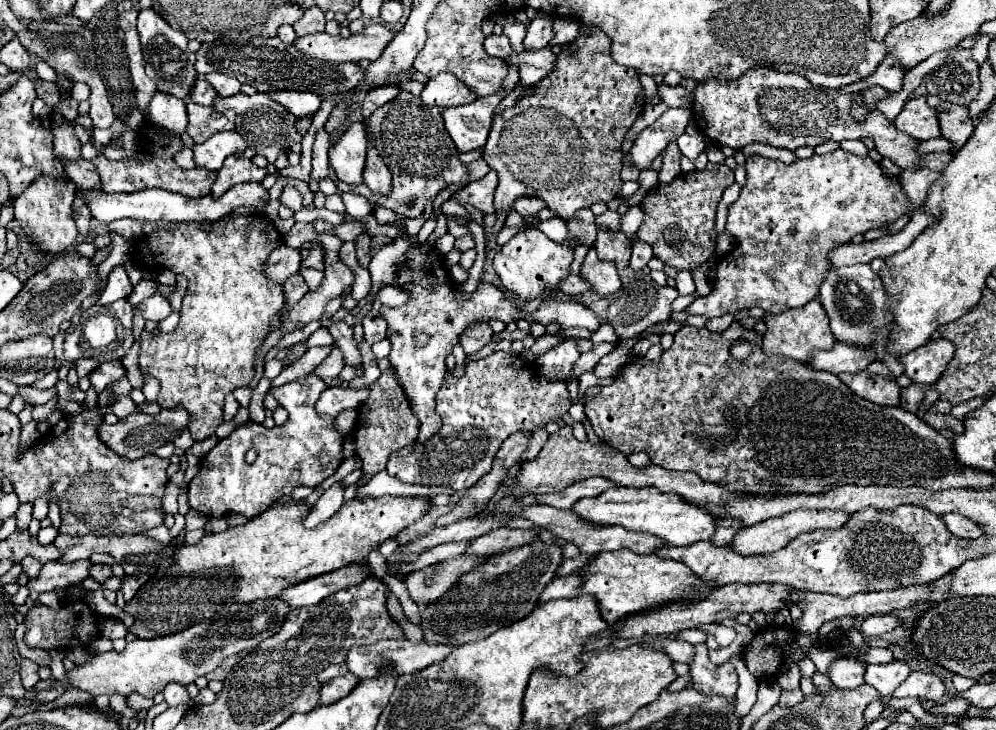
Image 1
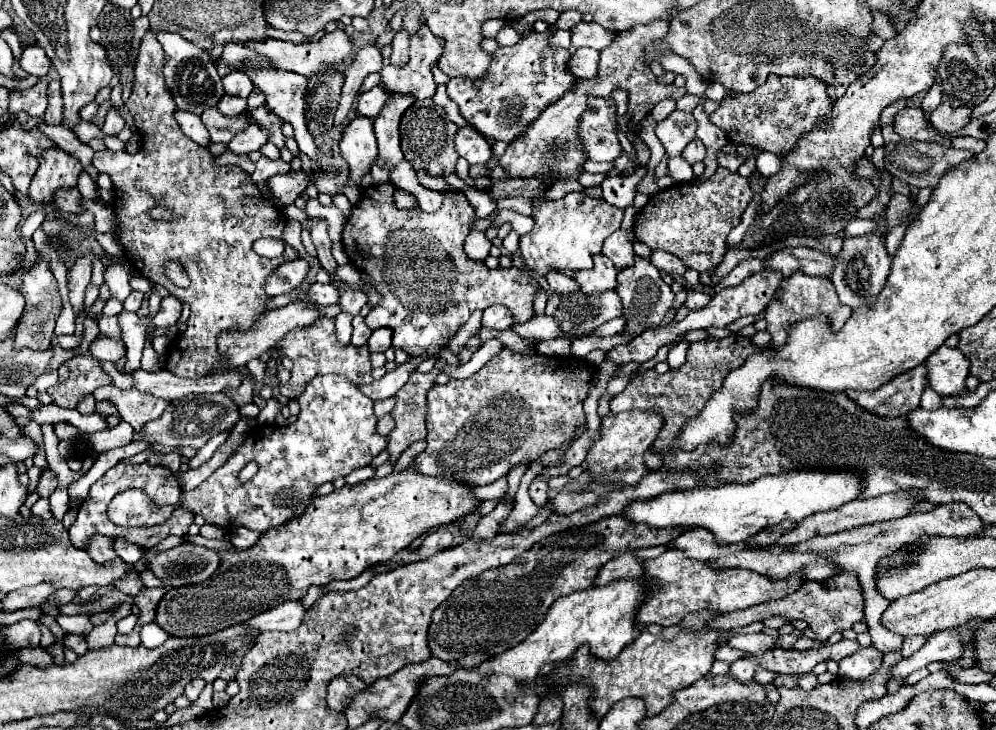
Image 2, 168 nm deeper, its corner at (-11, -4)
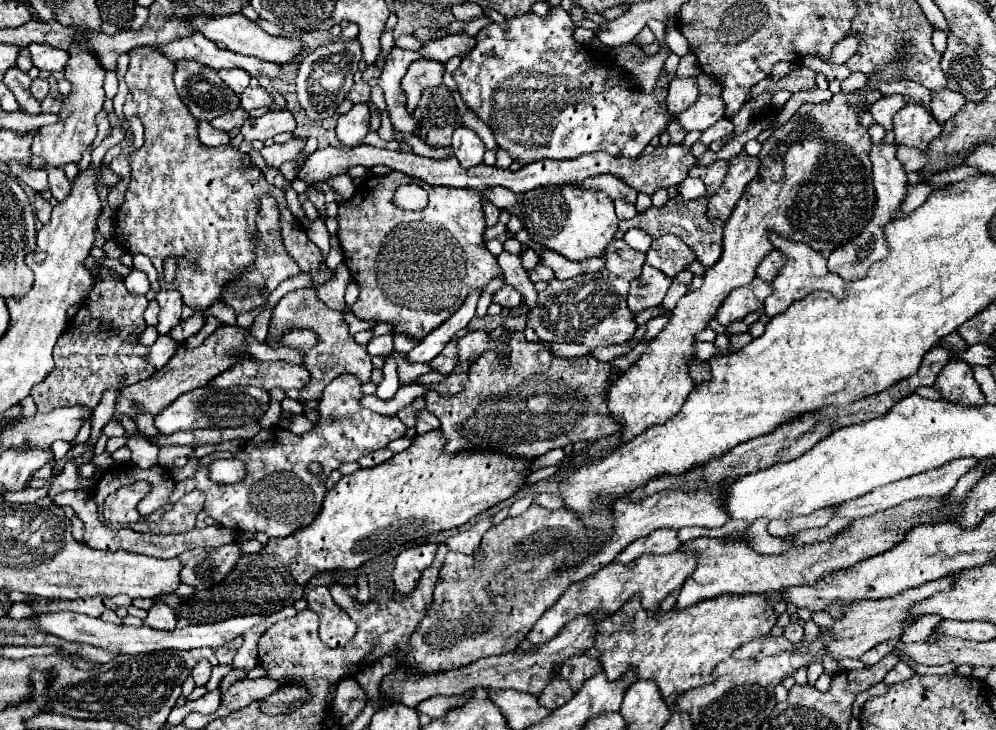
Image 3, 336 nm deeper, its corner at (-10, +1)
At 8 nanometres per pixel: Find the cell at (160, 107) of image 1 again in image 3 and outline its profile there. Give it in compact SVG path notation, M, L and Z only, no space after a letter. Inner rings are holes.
M199 122L199 138L205 146L223 146L223 144L231 142L227 132L215 130L209 122Z

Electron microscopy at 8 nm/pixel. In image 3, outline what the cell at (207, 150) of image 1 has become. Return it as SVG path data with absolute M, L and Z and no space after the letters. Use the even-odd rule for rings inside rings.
M277 110L277 112L267 112L261 118L249 118L243 124L241 134L249 142L253 140L263 142L267 138L273 138L275 134L293 132L293 130L295 130L295 116L289 110Z

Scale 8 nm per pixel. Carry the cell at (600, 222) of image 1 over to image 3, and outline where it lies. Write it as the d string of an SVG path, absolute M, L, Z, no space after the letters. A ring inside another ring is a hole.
M613 240L607 246L603 258L605 258L603 276L575 276L563 282L551 280L547 282L547 288L537 294L537 306L529 310L527 326L537 332L541 342L551 342L551 344L553 342L567 342L567 344L577 342L589 348L597 348L597 346L609 346L609 344L623 344L633 338L637 330L637 322L635 322L635 314L627 308L627 294L629 294L631 280L635 280L641 272L645 254L629 248L625 240Z

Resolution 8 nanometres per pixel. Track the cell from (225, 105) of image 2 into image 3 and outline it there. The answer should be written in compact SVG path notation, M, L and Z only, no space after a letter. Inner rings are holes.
M257 86L257 88L247 88L243 94L241 94L241 108L245 110L253 110L253 108L269 108L273 106L273 96Z

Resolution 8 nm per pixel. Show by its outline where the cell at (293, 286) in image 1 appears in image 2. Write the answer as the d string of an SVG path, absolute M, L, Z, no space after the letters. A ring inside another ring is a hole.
M314 283L310 289L308 289L308 297L310 300L318 305L332 305L337 304L339 299L338 289L333 284L320 284Z

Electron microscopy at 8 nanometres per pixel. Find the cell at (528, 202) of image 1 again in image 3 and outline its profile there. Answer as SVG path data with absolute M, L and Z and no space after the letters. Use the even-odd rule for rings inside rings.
M491 186L491 188L487 188L487 190L483 192L483 196L485 196L487 200L491 200L499 210L503 210L503 208L513 208L515 202L517 202L517 196L515 196L513 192L507 192L507 188L503 188L503 186Z

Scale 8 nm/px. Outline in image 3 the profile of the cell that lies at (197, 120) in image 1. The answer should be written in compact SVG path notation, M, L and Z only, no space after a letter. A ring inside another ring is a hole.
M239 108L239 110L235 110L235 112L229 112L229 114L225 114L225 116L215 118L215 120L211 122L211 126L213 126L213 128L219 128L219 130L223 130L223 132L231 132L233 128L239 128L247 118L249 118L249 112L243 110L243 108Z

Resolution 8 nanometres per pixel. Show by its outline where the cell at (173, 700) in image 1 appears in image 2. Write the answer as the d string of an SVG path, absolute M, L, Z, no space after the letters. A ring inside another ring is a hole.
M196 677L196 679L192 679L192 681L184 687L184 695L188 697L188 701L190 701L190 703L194 703L194 701L198 699L200 691L204 689L204 685L206 685L206 681L204 681L204 679L200 679L200 677Z

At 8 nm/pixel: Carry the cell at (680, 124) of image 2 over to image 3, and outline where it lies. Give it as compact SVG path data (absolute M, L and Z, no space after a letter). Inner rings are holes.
M701 94L691 108L683 110L677 116L677 122L687 132L693 132L693 130L707 130L707 128L711 128L723 116L725 116L725 102L721 100L721 96Z

